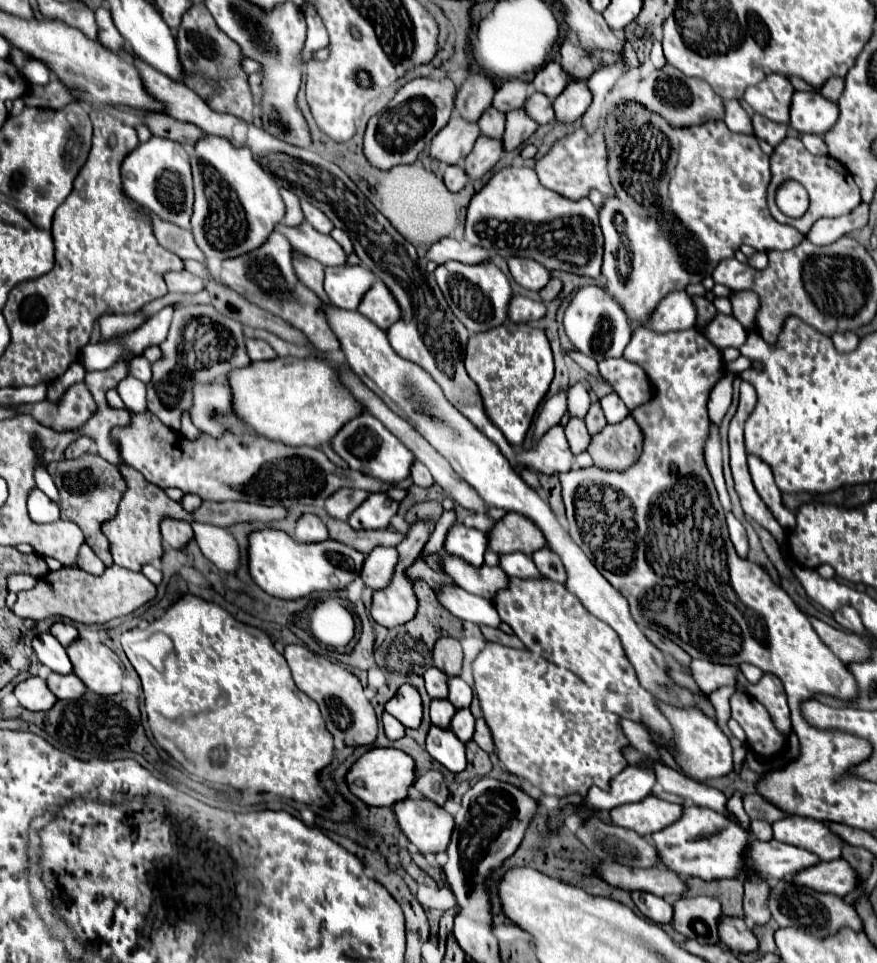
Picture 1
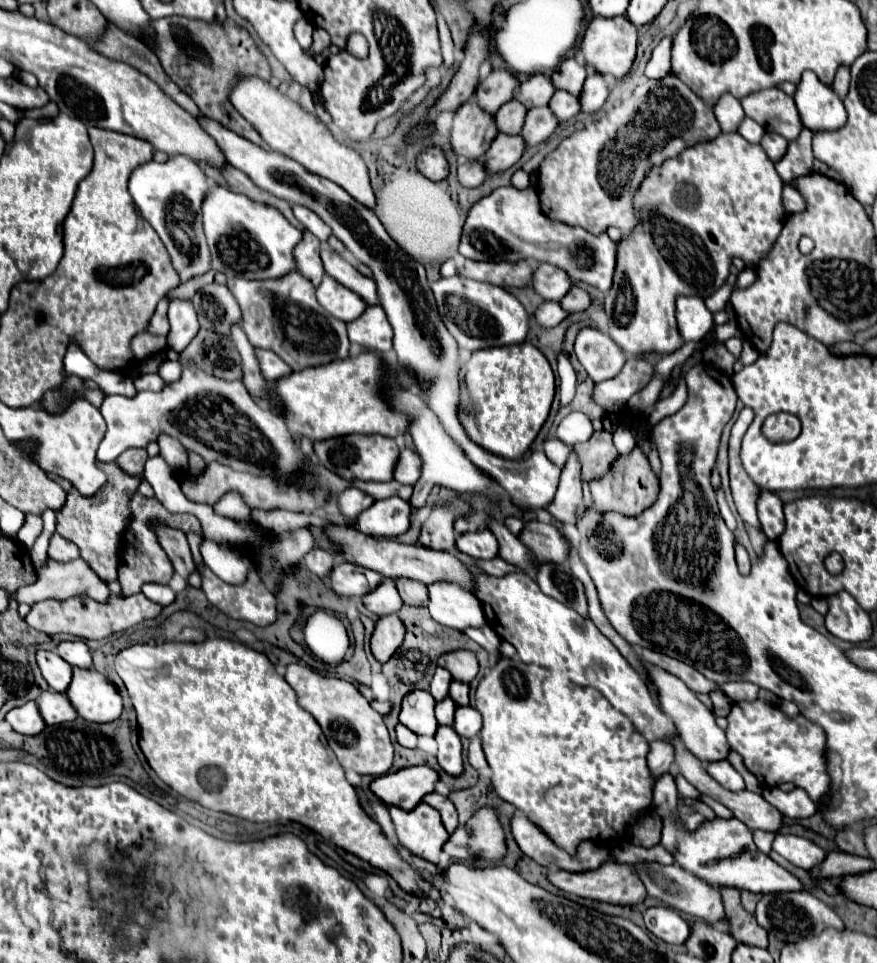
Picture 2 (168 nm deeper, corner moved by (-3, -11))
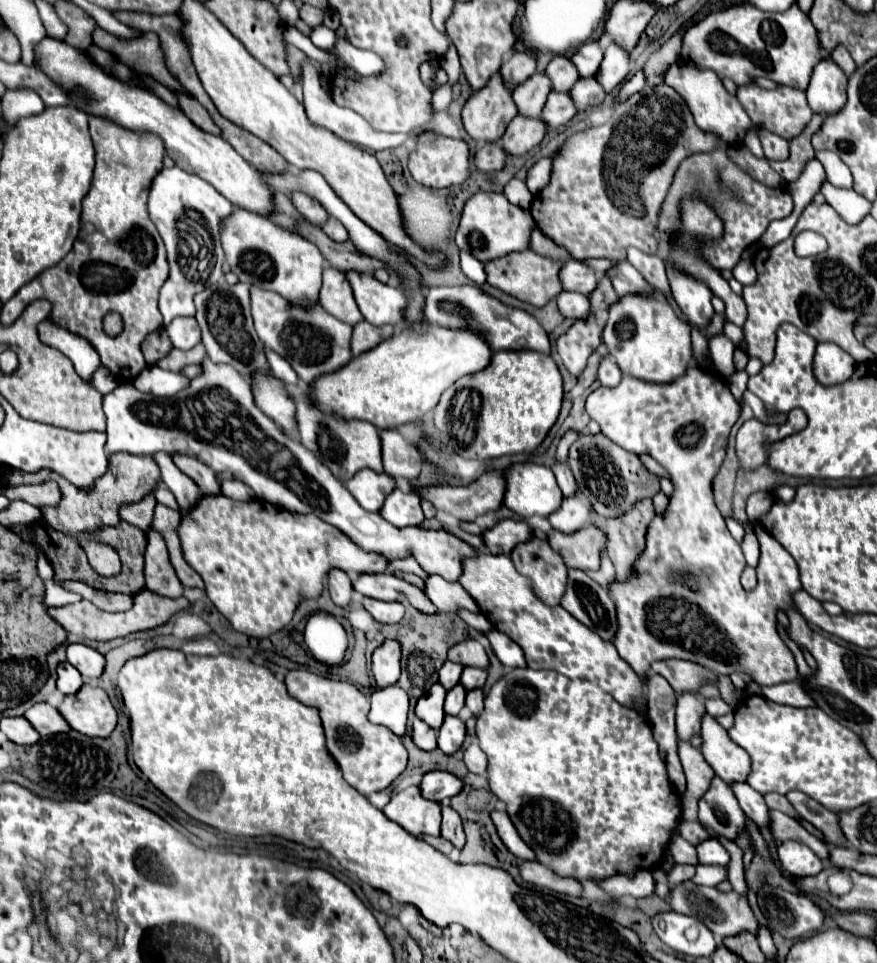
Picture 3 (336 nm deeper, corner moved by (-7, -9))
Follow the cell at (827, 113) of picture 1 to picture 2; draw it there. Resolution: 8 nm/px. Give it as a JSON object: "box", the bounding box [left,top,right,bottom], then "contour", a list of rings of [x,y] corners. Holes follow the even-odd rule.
{"box":[794,72,846,132],"contour":[[[804,72],[794,94],[804,128],[812,132],[836,130],[846,124],[846,108],[834,90],[822,84],[814,72]]]}

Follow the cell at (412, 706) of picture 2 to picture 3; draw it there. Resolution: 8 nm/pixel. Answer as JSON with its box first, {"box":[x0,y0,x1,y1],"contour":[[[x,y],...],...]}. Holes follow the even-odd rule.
{"box":[416,682,446,730],"contour":[[[436,682],[430,688],[430,692],[424,698],[420,698],[416,704],[416,716],[422,718],[434,730],[438,730],[444,722],[444,698],[446,698],[446,690],[440,682]]]}

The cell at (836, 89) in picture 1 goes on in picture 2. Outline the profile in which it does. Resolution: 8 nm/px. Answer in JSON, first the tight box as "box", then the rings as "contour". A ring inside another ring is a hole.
{"box":[832,68,850,98],"contour":[[[840,68],[834,82],[832,82],[832,88],[834,92],[840,96],[840,98],[846,98],[848,94],[848,84],[850,84],[850,70],[848,68]]]}

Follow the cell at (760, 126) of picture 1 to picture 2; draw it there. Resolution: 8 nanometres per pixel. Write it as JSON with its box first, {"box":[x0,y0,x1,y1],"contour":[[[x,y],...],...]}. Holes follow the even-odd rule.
{"box":[760,132,788,162],"contour":[[[766,132],[766,134],[762,136],[762,140],[760,140],[760,146],[764,148],[764,152],[768,154],[768,158],[770,158],[772,162],[778,162],[778,160],[784,156],[784,152],[788,150],[788,140],[782,138],[780,134]]]}

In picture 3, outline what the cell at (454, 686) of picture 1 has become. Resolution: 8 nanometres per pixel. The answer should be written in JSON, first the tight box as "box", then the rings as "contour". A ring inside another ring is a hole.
{"box":[460,666,488,690],"contour":[[[466,666],[462,672],[462,678],[460,678],[460,684],[464,684],[466,690],[474,690],[474,688],[482,688],[486,678],[488,678],[488,670]]]}

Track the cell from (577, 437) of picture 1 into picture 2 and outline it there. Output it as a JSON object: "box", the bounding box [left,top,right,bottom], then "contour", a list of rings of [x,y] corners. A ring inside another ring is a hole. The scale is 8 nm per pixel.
{"box":[548,448,582,524],"contour":[[[574,448],[562,468],[558,492],[548,506],[548,512],[558,518],[562,524],[572,524],[576,520],[576,510],[582,502],[582,482],[580,482],[580,458],[576,456]]]}

